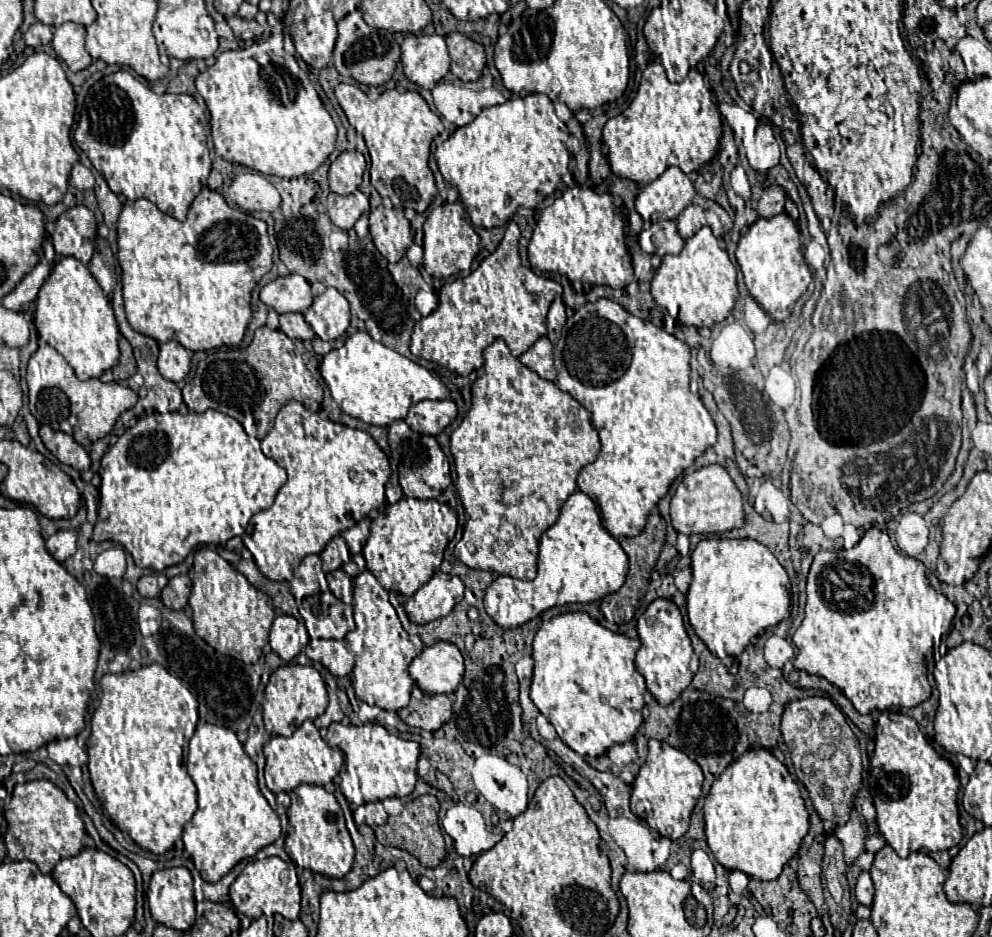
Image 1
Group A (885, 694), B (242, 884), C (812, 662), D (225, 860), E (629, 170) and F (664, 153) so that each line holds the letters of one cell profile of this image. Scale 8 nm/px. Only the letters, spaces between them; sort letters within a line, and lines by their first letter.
A C
B
D
E F

